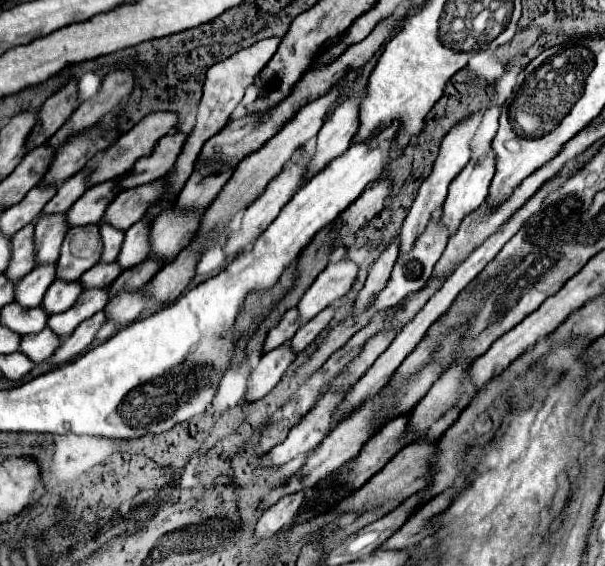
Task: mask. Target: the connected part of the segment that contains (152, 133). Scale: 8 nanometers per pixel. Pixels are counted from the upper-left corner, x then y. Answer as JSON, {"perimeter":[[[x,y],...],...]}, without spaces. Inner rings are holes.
{"perimeter":[[[155,112],[155,114],[149,114],[145,116],[139,124],[135,124],[127,134],[119,136],[107,150],[103,150],[97,160],[91,160],[87,164],[87,168],[91,170],[89,176],[87,176],[87,186],[97,186],[101,182],[107,182],[107,180],[115,180],[119,178],[123,172],[131,170],[131,166],[141,158],[141,156],[147,156],[151,154],[153,146],[157,144],[157,140],[161,136],[165,136],[171,128],[175,128],[177,124],[177,116],[173,112]]]}

